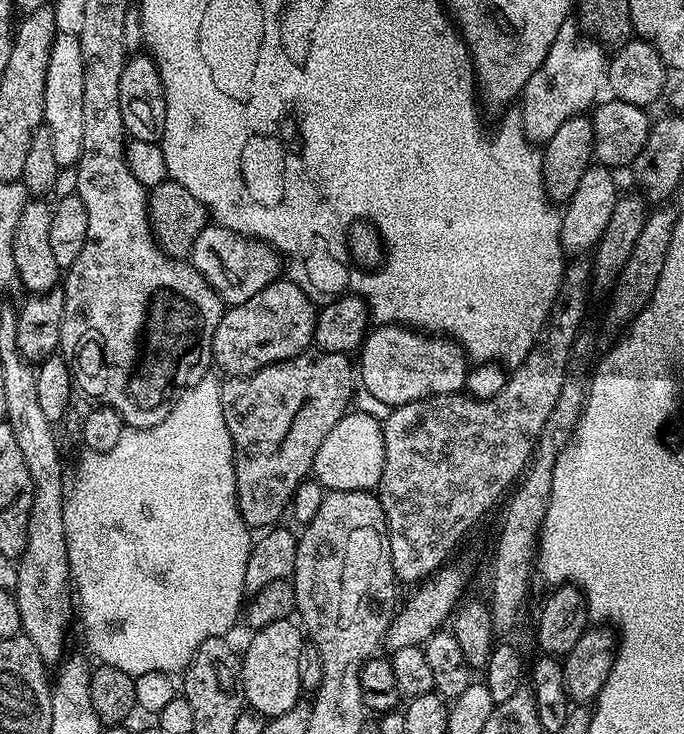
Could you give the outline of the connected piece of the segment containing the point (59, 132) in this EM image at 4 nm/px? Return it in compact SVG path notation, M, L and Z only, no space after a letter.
M57 31L54 46L50 46L50 66L46 70L43 127L50 130L50 143L54 149L54 162L60 168L80 163L82 154L82 46L75 31Z

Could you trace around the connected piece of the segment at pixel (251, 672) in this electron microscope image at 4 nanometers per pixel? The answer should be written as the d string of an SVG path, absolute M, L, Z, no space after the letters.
M291 619L270 622L270 626L255 629L251 635L252 641L248 649L243 649L240 665L242 695L247 707L258 710L265 718L286 714L286 710L302 700L299 655L306 640L301 625Z

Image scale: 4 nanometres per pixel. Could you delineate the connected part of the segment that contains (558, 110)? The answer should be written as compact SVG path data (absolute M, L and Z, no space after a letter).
M566 23L562 26L562 30L558 30L558 38L550 46L542 66L538 66L538 70L534 70L530 82L526 82L522 99L519 101L521 104L518 104L520 121L524 124L524 132L528 135L529 140L546 142L557 132L558 126L562 126L562 122L587 113L597 103L596 95L599 94L600 88L602 92L602 85L606 80L606 56L604 60L604 55L606 55L605 49L591 35L581 31L575 23Z

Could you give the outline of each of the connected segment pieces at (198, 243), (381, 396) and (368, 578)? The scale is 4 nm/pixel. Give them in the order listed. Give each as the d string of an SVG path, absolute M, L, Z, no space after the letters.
M215 222L209 223L202 234L198 234L190 253L192 267L202 274L202 278L206 278L208 285L228 306L246 302L246 298L254 298L258 290L276 281L281 275L280 259L281 253L263 240L246 237Z
M379 325L371 329L358 357L361 387L390 408L426 397L457 395L465 387L470 361L464 348L448 336L434 336L405 325Z
M329 491L324 501L316 508L316 513L312 516L312 521L304 528L304 533L300 532L297 539L297 560L290 577L296 595L296 612L298 613L299 623L306 633L307 639L318 646L318 651L322 658L322 678L360 678L362 666L368 660L377 655L376 647L385 643L388 628L392 625L392 617L398 611L398 600L396 604L396 587L398 581L394 574L392 565L392 555L390 554L390 542L388 541L388 527L384 511L380 505L379 495L371 491L359 492L338 492Z

